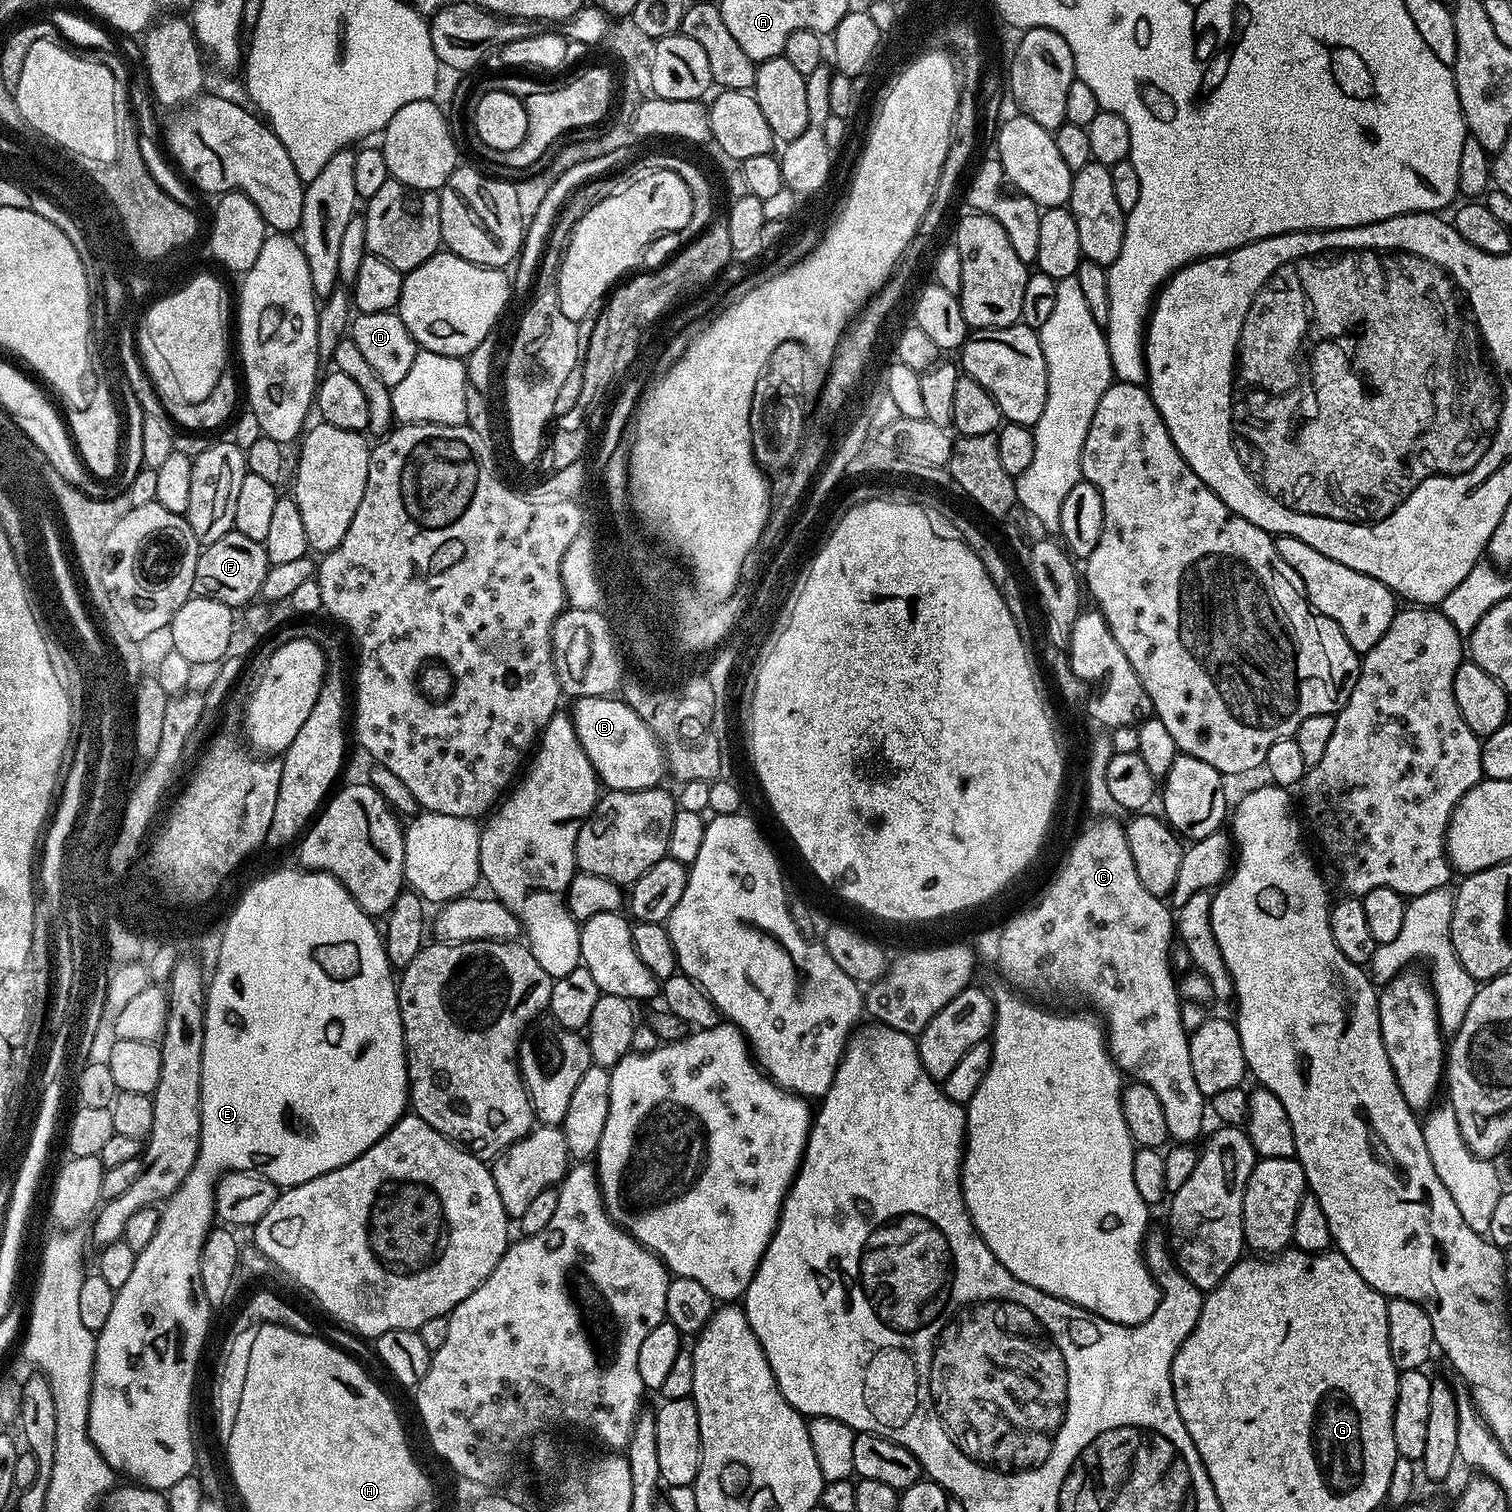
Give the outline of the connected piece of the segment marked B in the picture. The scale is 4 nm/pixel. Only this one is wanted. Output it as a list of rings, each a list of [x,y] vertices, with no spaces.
[[[581,696],[575,704],[574,723],[580,733],[580,741],[605,789],[613,792],[633,792],[657,787],[663,781],[660,779],[666,776],[664,749],[656,735],[651,732],[650,726],[630,706],[624,704],[622,699],[612,696]]]

